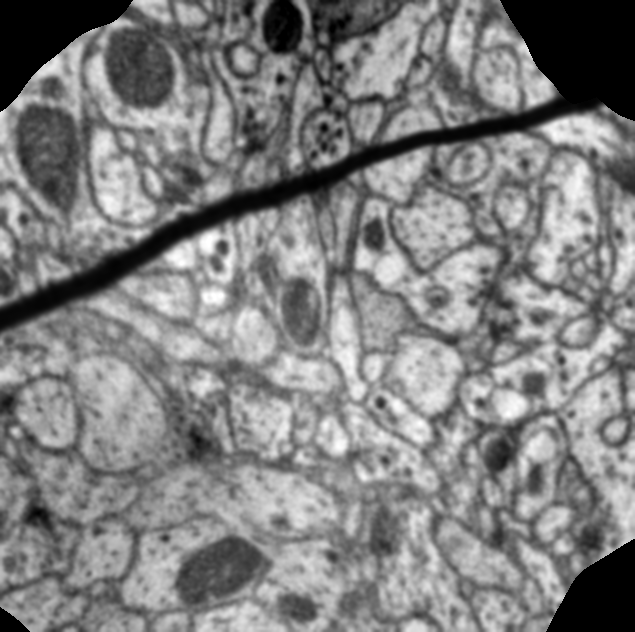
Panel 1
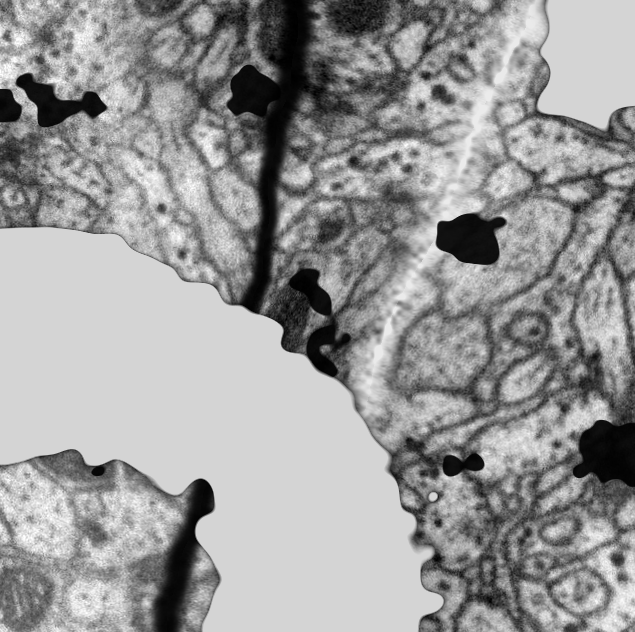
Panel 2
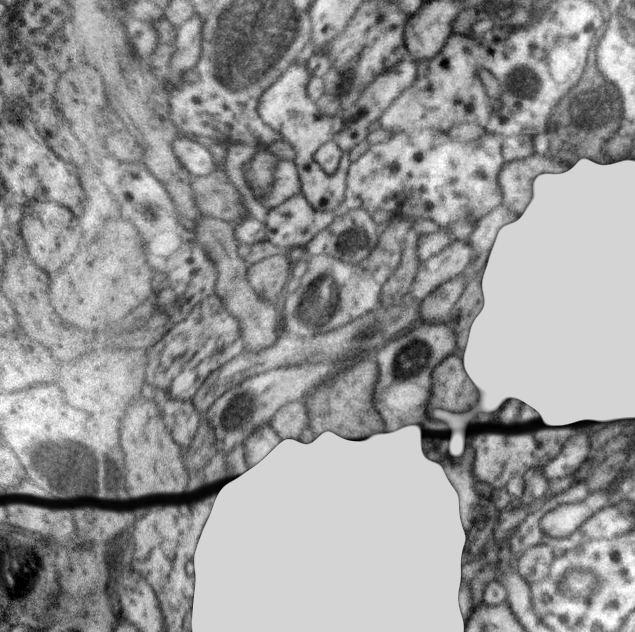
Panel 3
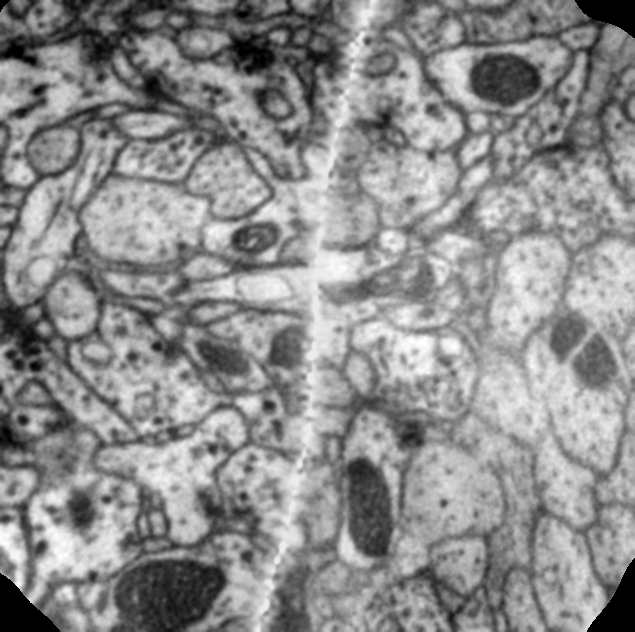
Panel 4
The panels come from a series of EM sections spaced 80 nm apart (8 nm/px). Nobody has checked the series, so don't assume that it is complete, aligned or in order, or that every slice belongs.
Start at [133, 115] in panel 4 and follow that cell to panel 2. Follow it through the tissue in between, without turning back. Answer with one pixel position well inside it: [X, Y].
[527, 380]

